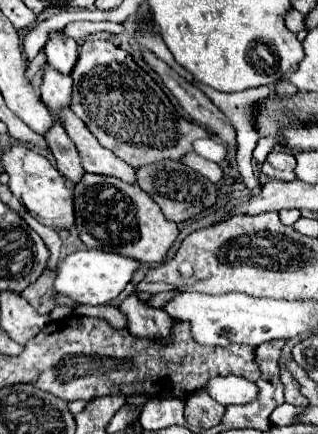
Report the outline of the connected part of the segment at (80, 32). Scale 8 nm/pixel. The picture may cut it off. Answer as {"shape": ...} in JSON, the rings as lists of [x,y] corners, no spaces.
{"shape":[[[75,21],[75,23],[69,23],[65,29],[65,35],[73,37],[75,41],[81,41],[93,33],[99,33],[99,31],[109,31],[109,33],[125,33],[121,25],[117,23],[91,23],[91,21]]]}

